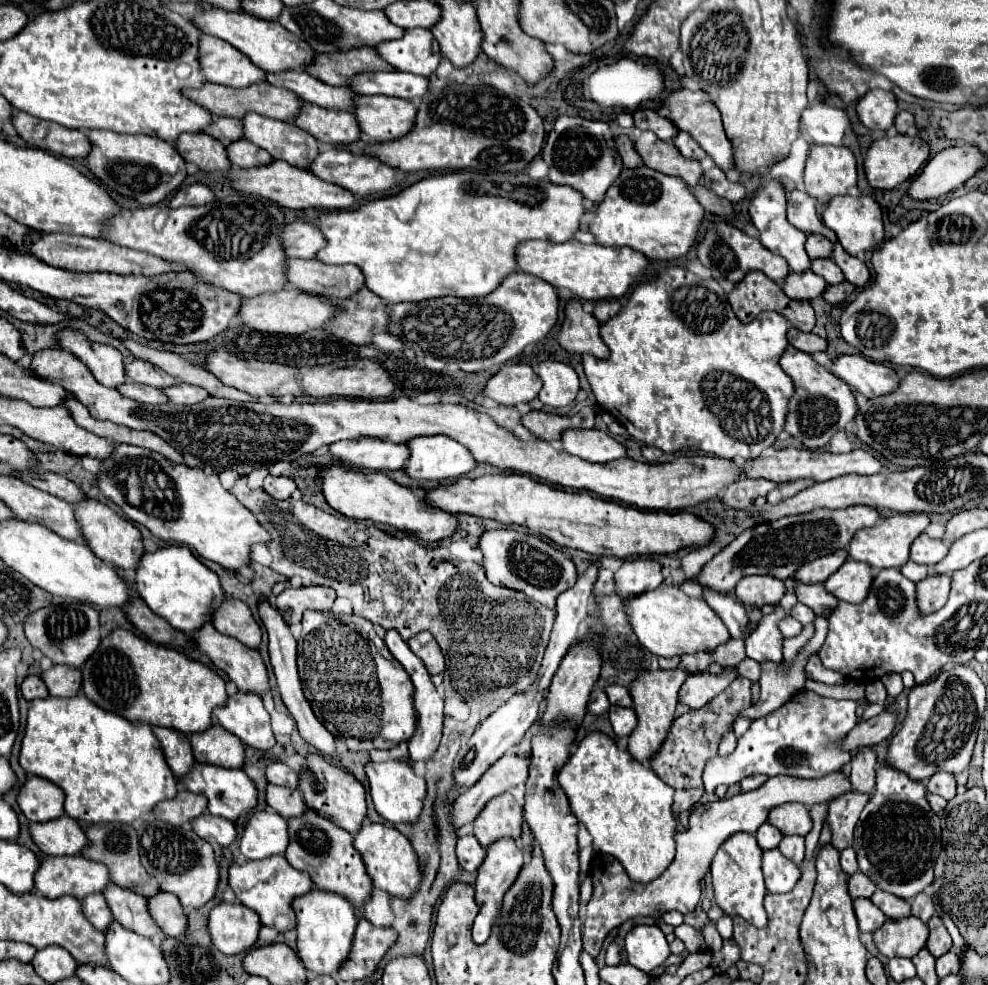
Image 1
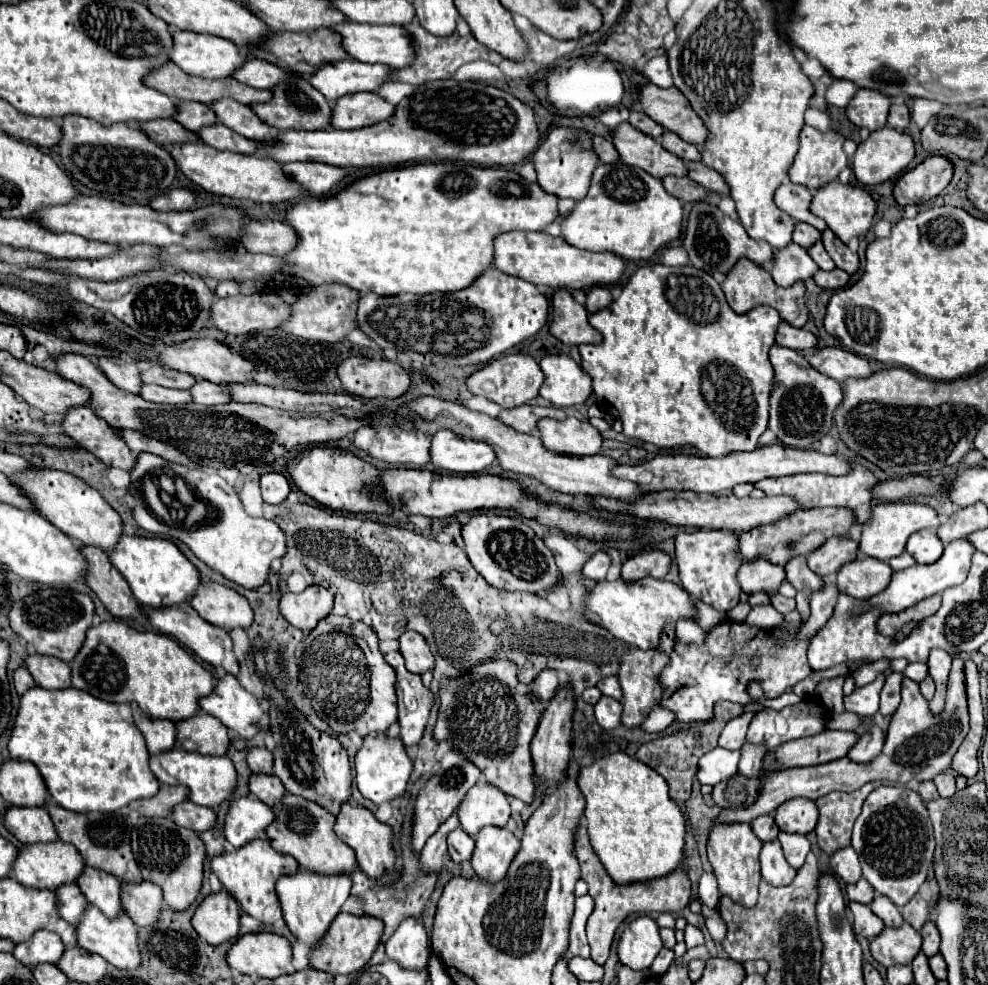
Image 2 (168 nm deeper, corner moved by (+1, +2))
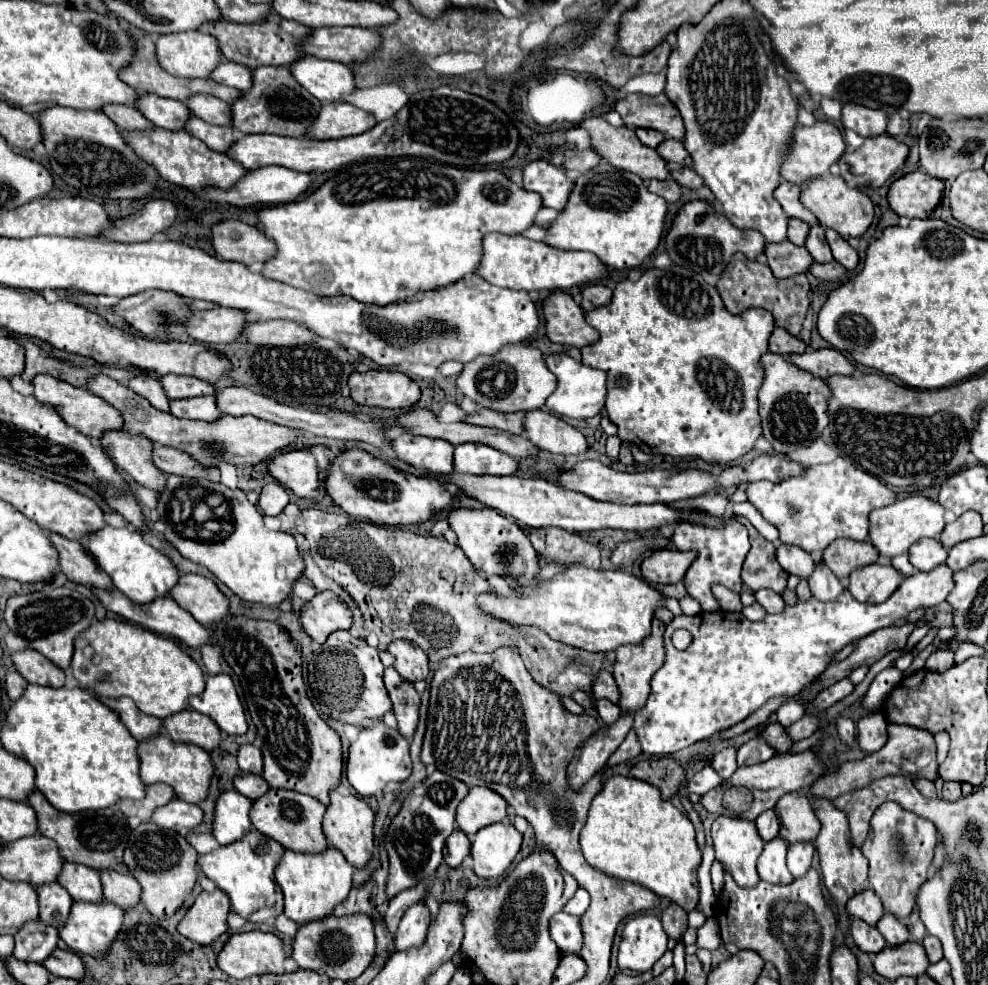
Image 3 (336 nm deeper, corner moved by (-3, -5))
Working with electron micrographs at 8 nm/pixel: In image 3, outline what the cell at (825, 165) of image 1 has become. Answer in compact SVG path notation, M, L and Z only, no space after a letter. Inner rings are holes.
M818 121L812 127L796 125L794 139L792 139L792 153L782 165L782 177L794 185L806 187L812 179L826 175L830 165L834 165L844 155L844 151L846 151L846 143L836 125L826 123L826 121Z

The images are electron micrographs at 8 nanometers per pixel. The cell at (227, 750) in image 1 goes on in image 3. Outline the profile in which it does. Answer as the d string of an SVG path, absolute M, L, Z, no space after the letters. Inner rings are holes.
M194 709L180 711L174 717L164 719L164 729L176 743L192 743L202 747L204 751L214 751L222 737L220 729L210 717L204 717L202 713L196 713Z

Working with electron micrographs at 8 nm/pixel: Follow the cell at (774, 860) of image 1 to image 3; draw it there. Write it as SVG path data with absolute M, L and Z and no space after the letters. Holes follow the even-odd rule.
M776 837L764 845L764 851L758 859L760 879L774 885L788 885L794 881L786 869L786 847L788 843L782 837Z

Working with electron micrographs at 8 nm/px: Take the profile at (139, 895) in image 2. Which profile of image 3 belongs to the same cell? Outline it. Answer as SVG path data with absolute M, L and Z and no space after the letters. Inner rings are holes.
M102 873L102 881L104 881L104 897L108 903L114 903L124 911L136 909L140 905L142 887L132 875Z

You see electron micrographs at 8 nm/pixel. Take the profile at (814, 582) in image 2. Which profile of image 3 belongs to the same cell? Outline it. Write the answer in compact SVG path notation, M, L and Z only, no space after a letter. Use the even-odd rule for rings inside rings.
M780 545L776 551L776 557L786 573L798 575L802 579L810 579L812 571L814 571L814 561L812 561L810 553L806 553L804 549L800 549L796 545Z

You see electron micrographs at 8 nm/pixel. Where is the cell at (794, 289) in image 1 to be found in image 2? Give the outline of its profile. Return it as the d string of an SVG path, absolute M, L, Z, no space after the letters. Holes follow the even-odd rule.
M790 242L784 250L774 250L772 278L778 286L792 286L798 280L812 278L818 272L816 262L802 246Z

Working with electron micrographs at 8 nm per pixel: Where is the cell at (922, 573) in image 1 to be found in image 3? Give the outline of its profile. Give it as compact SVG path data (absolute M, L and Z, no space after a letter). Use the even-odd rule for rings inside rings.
M908 555L894 557L894 559L892 559L892 567L894 567L894 569L898 569L900 573L904 573L904 575L914 575L914 571L916 571L916 569L910 565Z

